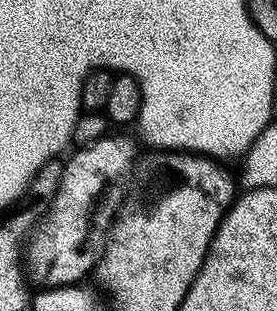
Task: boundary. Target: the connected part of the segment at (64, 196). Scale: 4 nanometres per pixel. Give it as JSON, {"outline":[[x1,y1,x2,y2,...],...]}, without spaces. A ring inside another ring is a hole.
{"outline":[[108,135,97,139,97,143,85,145,74,150,71,158,66,158,61,175,61,187,49,207,49,211,39,222,25,246,25,273,39,287,58,289,60,285,74,285,82,282,82,277,98,266,103,247,107,244,107,235,111,231,111,223,119,211,119,203,123,200,125,186,130,178,137,160,135,145,127,137]]}

